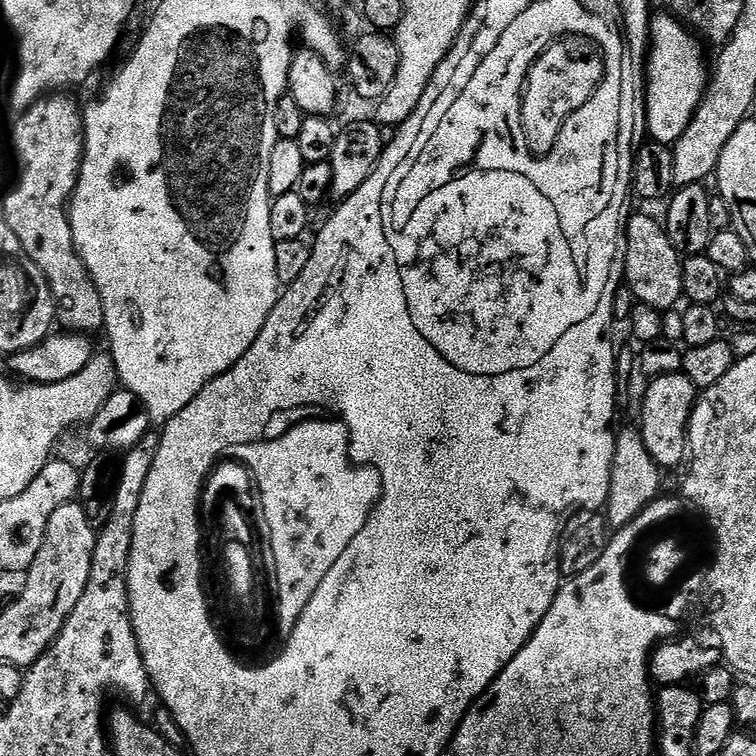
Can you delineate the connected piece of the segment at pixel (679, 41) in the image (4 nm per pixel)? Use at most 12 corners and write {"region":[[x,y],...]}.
{"region":[[675,16],[650,20],[646,132],[672,146],[704,100],[710,64]]}

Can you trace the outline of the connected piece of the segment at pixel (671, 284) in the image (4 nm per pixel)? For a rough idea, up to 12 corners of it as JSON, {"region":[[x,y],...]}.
{"region":[[632,216],[624,280],[648,308],[684,296],[682,257],[659,219]]}

